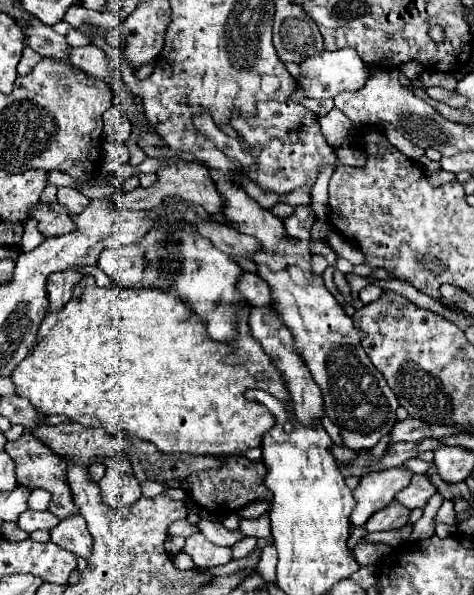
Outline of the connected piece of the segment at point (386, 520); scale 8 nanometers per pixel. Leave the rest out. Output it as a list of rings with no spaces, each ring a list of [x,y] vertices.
[[[396,500],[392,504],[388,504],[386,508],[382,508],[380,512],[374,512],[372,518],[368,518],[366,522],[366,530],[368,532],[380,532],[380,530],[396,530],[408,524],[410,518],[410,510],[396,504]]]

